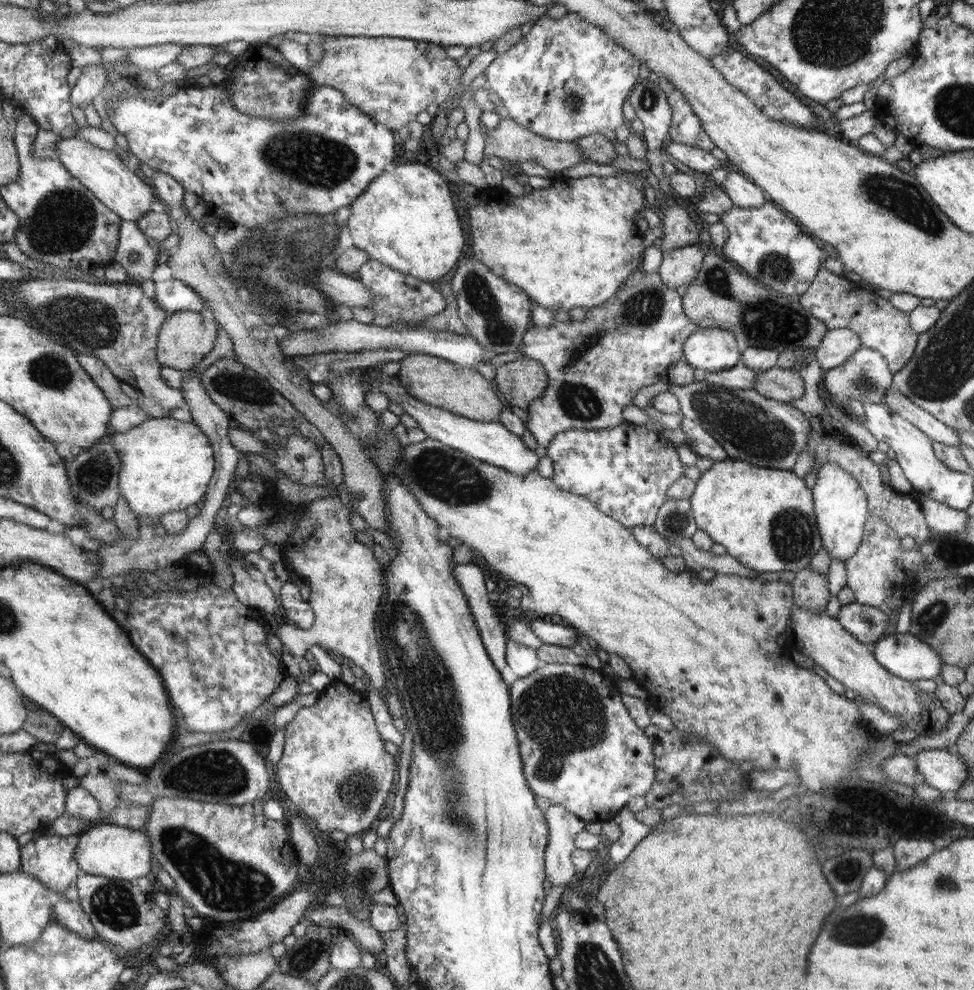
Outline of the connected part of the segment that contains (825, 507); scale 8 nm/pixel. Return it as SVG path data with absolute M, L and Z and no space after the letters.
M827 462L818 467L818 475L814 488L816 499L817 525L821 529L822 540L828 556L832 559L848 561L857 553L864 540L866 516L868 516L869 500L861 489L858 480L846 472L845 468L838 467L836 462Z

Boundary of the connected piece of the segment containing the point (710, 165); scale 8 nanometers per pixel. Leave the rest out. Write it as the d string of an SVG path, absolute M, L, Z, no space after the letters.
M670 142L670 144L663 144L662 150L703 176L706 173L710 173L713 168L720 168L722 166L721 160L695 146Z

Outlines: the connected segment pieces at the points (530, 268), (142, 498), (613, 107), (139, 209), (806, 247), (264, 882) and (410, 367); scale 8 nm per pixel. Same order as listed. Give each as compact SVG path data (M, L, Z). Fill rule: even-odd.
M621 172L618 175L609 177L586 176L572 178L572 188L561 179L561 176L553 178L549 188L533 189L530 194L514 196L505 191L503 188L490 187L481 188L477 192L478 200L470 206L468 212L468 224L470 224L470 236L472 236L472 257L477 258L484 263L494 274L500 275L506 279L506 282L513 283L514 286L521 288L532 299L535 304L551 310L553 313L559 310L569 311L571 308L580 306L584 310L593 309L595 306L604 305L607 301L612 300L617 294L617 290L625 284L630 274L638 268L642 260L642 234L634 226L636 212L644 206L644 196L638 192L634 185L628 181L629 174Z
M148 418L123 433L108 435L121 458L120 494L137 518L186 510L205 498L216 473L216 459L208 435L196 423L174 418Z
M568 12L561 19L552 19L547 14L541 16L518 44L497 56L483 73L489 88L498 94L512 120L542 138L573 143L596 132L618 130L622 124L628 125L622 116L622 104L637 86L638 61L601 27L586 22L580 14Z
M68 138L60 140L55 146L58 160L64 163L66 170L77 178L100 202L115 211L127 221L136 222L150 212L150 204L154 198L154 189L148 180L142 182L135 172L130 172L126 164L110 150L104 150L94 143Z
M766 201L756 208L732 205L728 212L719 215L719 222L729 232L728 240L721 246L721 255L762 285L785 297L801 295L809 289L818 270L821 270L820 264L826 252L816 246L814 238L806 236L801 225L792 216L780 210L772 201Z
M156 796L153 804L150 806L150 814L144 827L145 834L149 835L150 840L153 840L154 857L158 858L160 866L169 874L175 881L175 891L184 898L187 904L191 904L199 916L209 916L216 921L243 921L255 919L270 910L274 905L277 905L282 899L288 897L290 892L294 890L294 884L298 877L298 866L296 866L296 856L294 852L290 854L290 836L286 832L286 828L280 824L280 821L270 820L262 814L260 808L254 808L254 804L244 804L240 806L231 804L218 804L215 802L197 801L193 798L182 798L175 796Z
M424 353L408 354L400 365L401 370L396 378L409 387L410 395L414 398L478 422L499 422L504 404L498 398L496 388L490 384L491 380L486 380L476 369L458 367L445 359Z

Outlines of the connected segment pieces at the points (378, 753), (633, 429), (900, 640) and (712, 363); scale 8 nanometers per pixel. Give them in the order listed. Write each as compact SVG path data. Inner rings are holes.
M336 679L320 693L312 706L301 707L293 721L286 724L283 755L273 771L285 798L294 802L304 816L314 820L320 831L331 833L338 830L346 836L360 835L360 832L368 831L378 818L390 788L394 786L394 757L384 750L384 742L364 693L352 689L352 685L342 679Z
M624 422L613 429L572 429L558 433L556 440L546 447L547 455L554 463L553 482L562 490L590 499L607 515L613 516L622 526L650 526L657 520L658 508L668 501L666 490L684 474L682 462L678 460L676 446L666 440L661 431L648 430Z
M909 632L879 638L871 649L886 670L913 683L936 678L944 663L933 646Z
M700 328L685 342L684 361L698 372L722 373L741 364L742 349L732 331Z

